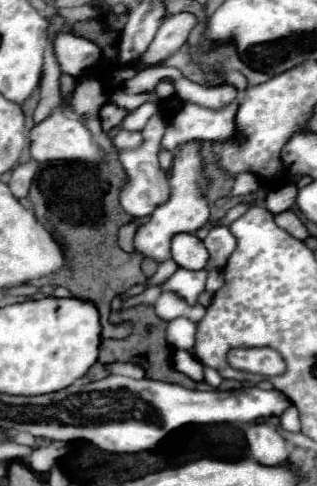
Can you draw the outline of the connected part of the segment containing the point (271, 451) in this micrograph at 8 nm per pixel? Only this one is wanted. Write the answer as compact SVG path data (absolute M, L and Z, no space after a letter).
M255 423L245 427L245 439L251 457L261 465L281 465L289 459L283 437L267 423Z

